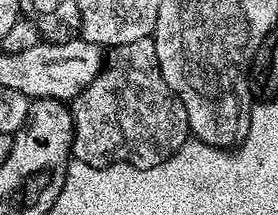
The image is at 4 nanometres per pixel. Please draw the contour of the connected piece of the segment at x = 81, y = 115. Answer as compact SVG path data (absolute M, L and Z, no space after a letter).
M150 37L111 48L94 81L71 100L70 110L73 158L94 168L116 163L162 165L190 137L186 105L166 85Z

